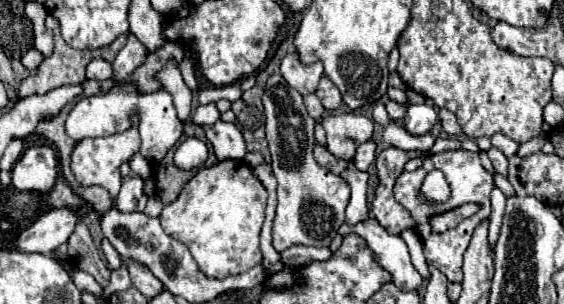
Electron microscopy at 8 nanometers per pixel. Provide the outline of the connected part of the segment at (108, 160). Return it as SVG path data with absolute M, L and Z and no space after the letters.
M137 126L125 130L125 132L119 132L119 134L113 134L113 136L107 136L107 138L85 138L81 142L77 142L73 154L71 154L71 168L77 176L77 180L83 184L83 186L91 186L91 184L99 184L103 186L113 198L117 198L119 194L119 186L121 186L121 174L119 174L119 166L123 162L127 162L141 146L141 138L139 138L139 130Z

